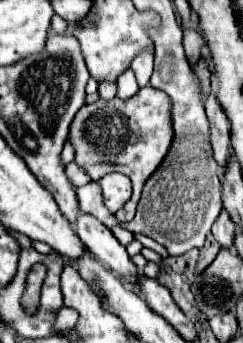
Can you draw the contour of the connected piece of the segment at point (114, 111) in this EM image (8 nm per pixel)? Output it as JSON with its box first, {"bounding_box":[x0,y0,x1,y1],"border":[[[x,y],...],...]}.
{"bounding_box":[69,86,171,222],"border":[[[151,86],[141,88],[129,100],[97,100],[95,104],[85,104],[73,118],[69,138],[75,146],[75,152],[99,152],[99,158],[105,164],[105,174],[121,172],[133,182],[133,198],[117,214],[119,222],[133,220],[137,202],[141,198],[143,184],[163,162],[167,150],[171,148],[171,98],[163,90]]]}

